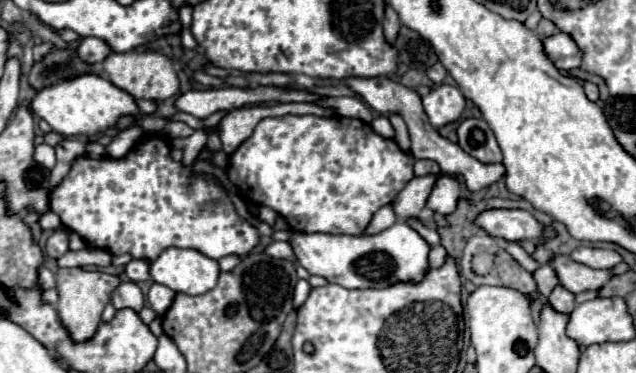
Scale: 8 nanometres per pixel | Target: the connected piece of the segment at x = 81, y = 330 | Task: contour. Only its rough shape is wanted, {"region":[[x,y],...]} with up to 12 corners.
{"region":[[59,269],[55,309],[75,343],[93,339],[119,277]]}

